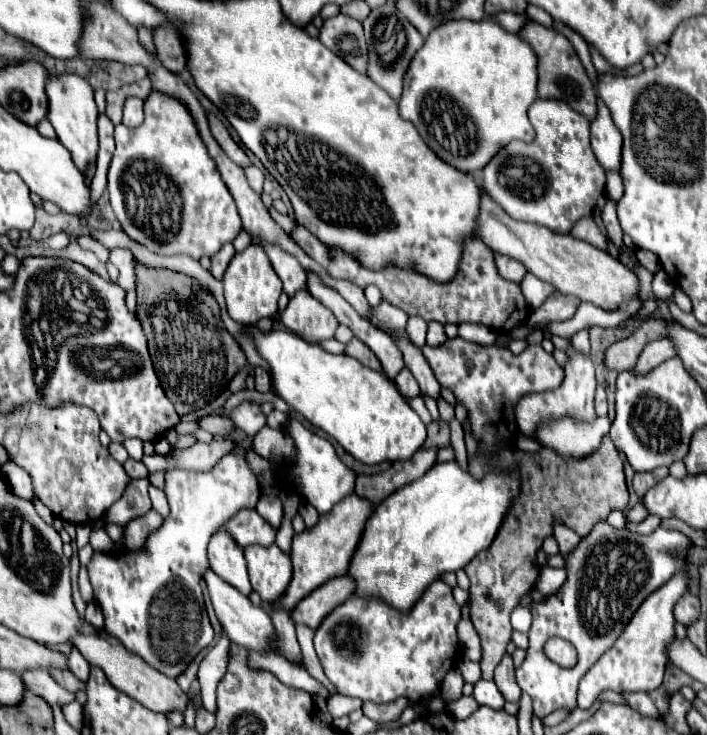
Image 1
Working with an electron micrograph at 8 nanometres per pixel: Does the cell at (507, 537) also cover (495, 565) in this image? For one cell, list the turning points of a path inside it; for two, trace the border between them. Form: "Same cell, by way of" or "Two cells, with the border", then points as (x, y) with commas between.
Same cell, by way of (500, 551)

